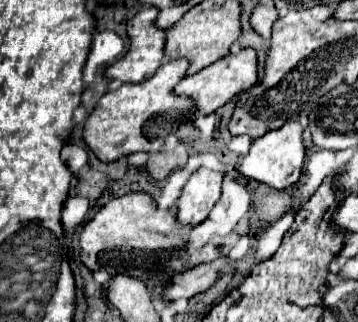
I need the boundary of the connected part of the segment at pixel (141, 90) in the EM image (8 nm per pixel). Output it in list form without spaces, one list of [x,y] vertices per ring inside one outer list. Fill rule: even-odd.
[[[188,58],[168,60],[152,78],[138,84],[122,84],[118,90],[104,94],[84,128],[84,140],[92,152],[102,162],[112,162],[134,152],[160,152],[166,136],[188,126],[196,116],[194,100],[174,92],[174,86],[186,76],[188,66]]]

